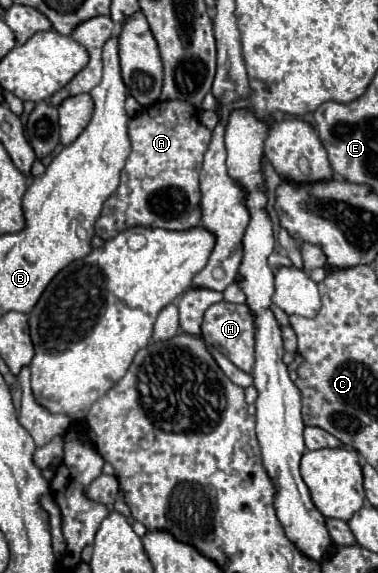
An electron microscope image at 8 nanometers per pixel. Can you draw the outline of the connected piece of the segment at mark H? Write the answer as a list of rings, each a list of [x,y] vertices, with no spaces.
[[[215,303],[207,309],[205,319],[203,319],[203,339],[207,345],[215,345],[235,367],[239,367],[245,373],[251,373],[253,363],[255,363],[255,337],[253,337],[253,317],[247,309],[247,305],[237,305],[237,303]]]

